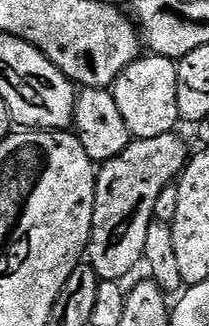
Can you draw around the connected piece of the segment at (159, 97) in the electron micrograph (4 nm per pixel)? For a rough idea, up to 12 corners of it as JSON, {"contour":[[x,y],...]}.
{"contour":[[153,53],[113,93],[132,139],[180,125],[177,65]]}

